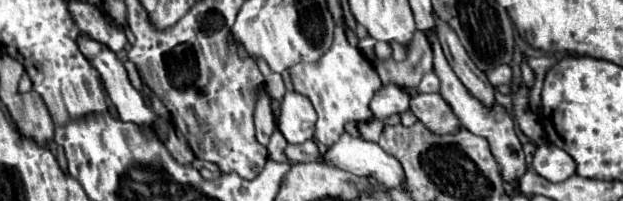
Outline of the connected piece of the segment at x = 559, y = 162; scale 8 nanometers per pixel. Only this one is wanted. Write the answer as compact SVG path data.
M541 145L533 157L533 169L553 183L565 181L575 175L575 167L575 159L555 145Z

